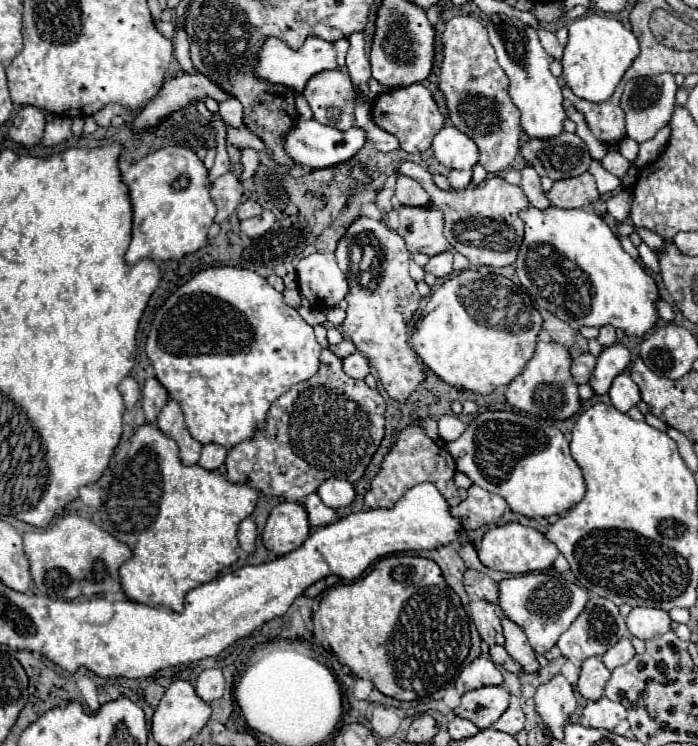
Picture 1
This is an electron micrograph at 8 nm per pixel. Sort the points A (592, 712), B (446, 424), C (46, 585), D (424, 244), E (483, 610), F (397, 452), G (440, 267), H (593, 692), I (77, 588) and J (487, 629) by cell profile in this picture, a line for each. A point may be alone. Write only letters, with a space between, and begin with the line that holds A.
A
B
C I
D
E J
F
G
H

